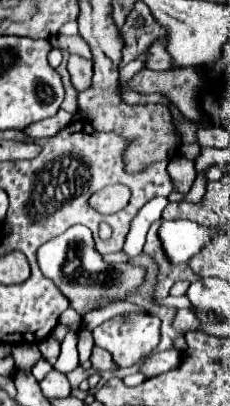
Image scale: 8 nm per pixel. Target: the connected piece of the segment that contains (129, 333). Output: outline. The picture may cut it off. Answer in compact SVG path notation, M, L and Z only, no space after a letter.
M129 313L131 319L125 323L121 317L113 317L105 323L101 323L97 329L93 329L93 337L95 337L95 345L107 349L113 355L113 361L119 367L131 367L135 363L139 363L141 359L145 359L157 345L161 339L161 321L155 315L141 315L141 313Z

